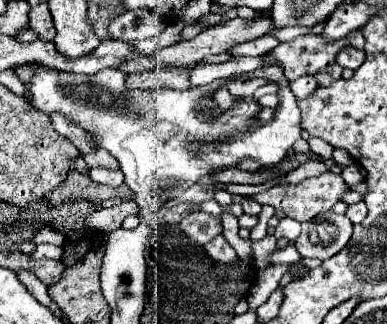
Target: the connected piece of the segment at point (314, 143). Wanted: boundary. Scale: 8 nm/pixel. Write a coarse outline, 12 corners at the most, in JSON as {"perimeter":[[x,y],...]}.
{"perimeter":[[310,137],[308,143],[311,151],[332,158],[334,148],[326,141]]}

